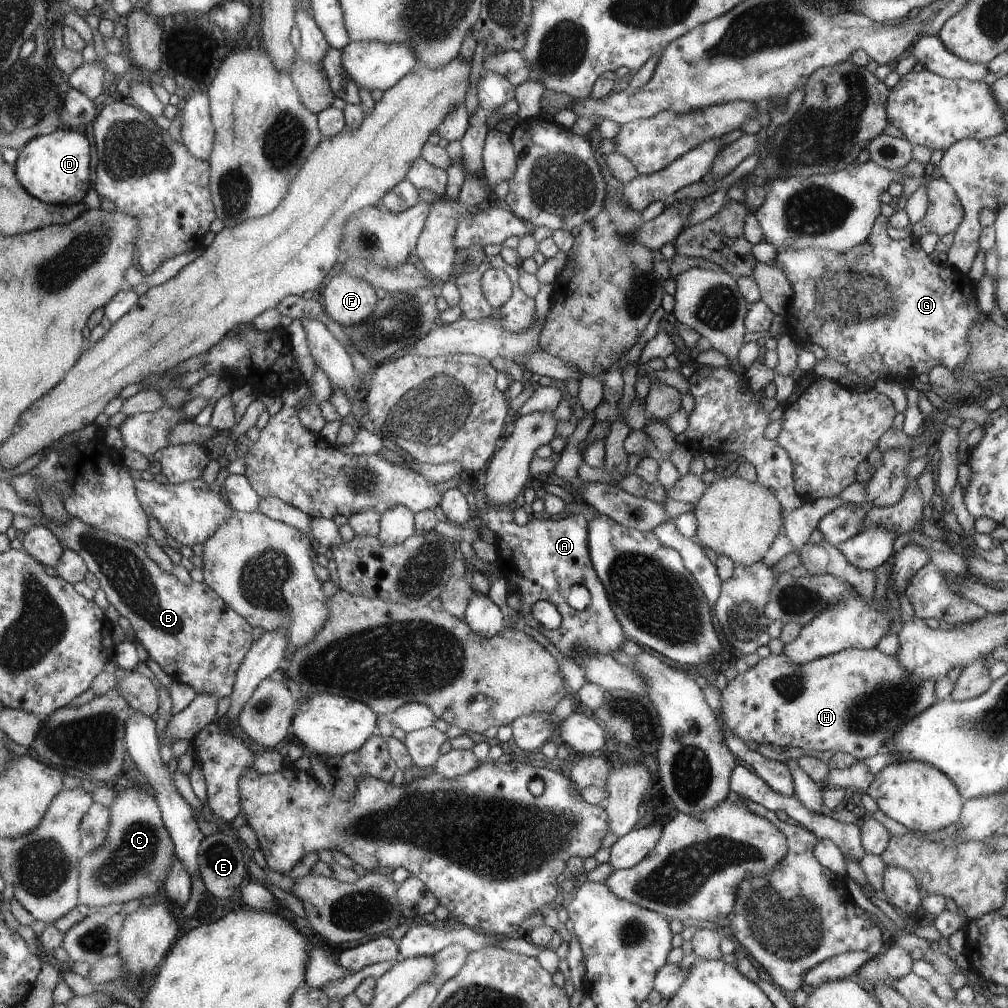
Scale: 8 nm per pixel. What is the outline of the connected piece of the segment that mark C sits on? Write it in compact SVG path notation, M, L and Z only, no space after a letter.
M134 785L133 788L121 789L117 787L119 796L108 808L111 810L111 826L109 838L105 846L98 851L84 854L79 869L79 902L94 908L106 908L109 905L121 904L128 909L129 900L139 899L150 894L157 898L158 891L162 894L160 886L169 872L175 858L176 847L171 845L169 832L165 828L164 818L161 816L160 806L154 797L149 795L148 790Z

